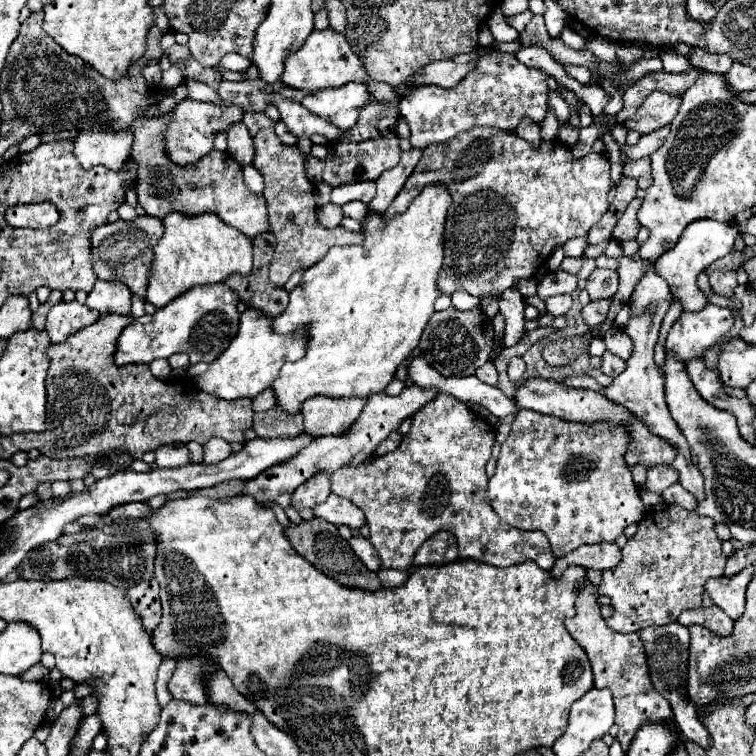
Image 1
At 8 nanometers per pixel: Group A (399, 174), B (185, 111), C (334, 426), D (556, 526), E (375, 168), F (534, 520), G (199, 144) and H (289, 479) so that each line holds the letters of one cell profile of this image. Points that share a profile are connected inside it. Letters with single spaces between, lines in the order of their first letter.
A
B G
C
D F
E
H

